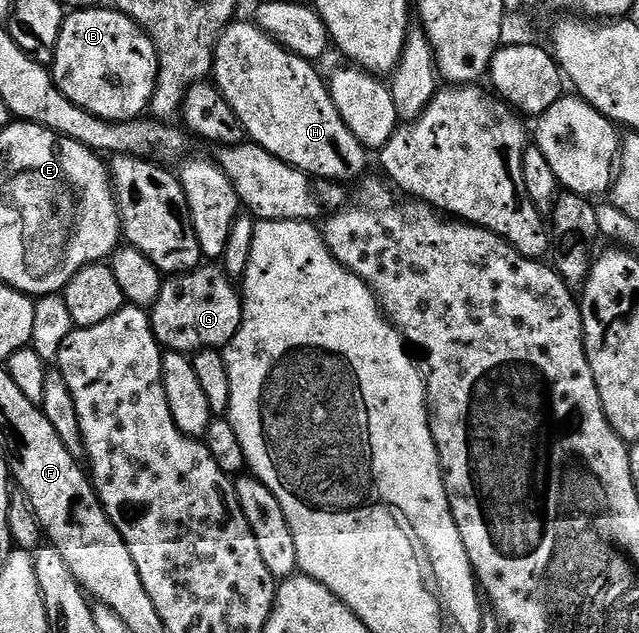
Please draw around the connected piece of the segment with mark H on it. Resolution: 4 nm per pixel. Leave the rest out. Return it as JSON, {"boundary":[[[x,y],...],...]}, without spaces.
{"boundary":[[[231,22],[218,37],[218,43],[214,47],[212,79],[236,117],[240,117],[247,136],[280,161],[300,169],[315,180],[346,181],[342,179],[356,178],[366,167],[367,148],[354,136],[352,129],[344,125],[344,117],[340,117],[330,96],[327,80],[321,79],[314,68],[317,66],[311,60],[301,59],[288,48],[275,43],[271,35],[266,35],[258,28],[257,23],[238,22]]]}

